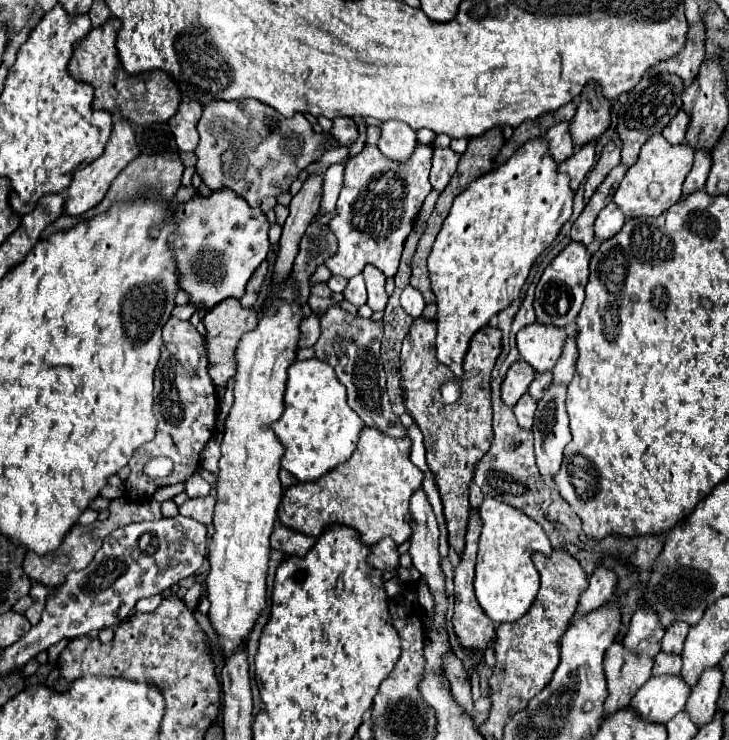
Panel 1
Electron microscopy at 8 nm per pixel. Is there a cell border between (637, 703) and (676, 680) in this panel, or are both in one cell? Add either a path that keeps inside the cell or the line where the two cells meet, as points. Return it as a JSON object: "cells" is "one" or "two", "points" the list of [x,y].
{"cells":"one","points":[[637,702]]}

